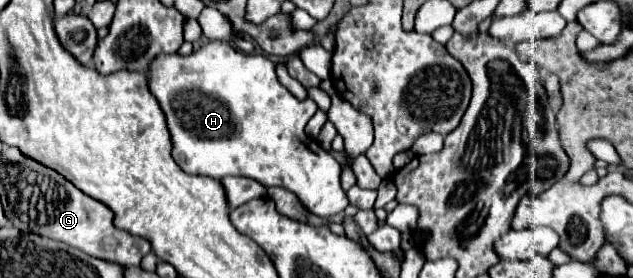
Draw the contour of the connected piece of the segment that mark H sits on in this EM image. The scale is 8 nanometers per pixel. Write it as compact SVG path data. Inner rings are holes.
M210 41L206 43L204 47L200 47L196 53L188 55L188 57L182 57L182 55L162 55L162 59L154 61L154 67L148 71L148 75L152 77L150 79L150 89L154 91L154 97L158 99L158 103L162 103L162 111L166 113L166 119L168 119L168 127L170 127L170 135L172 135L172 157L174 161L190 175L208 175L208 177L214 177L214 179L222 179L222 177L228 177L228 175L242 175L242 177L250 177L250 179L256 179L258 183L266 185L266 187L284 187L288 191L292 191L300 203L314 215L318 217L328 217L328 215L336 215L336 213L342 213L346 207L348 207L348 199L346 199L346 193L344 189L338 185L338 175L340 175L340 163L330 155L326 153L324 149L318 147L318 143L314 139L310 139L306 133L304 133L304 125L308 123L308 119L318 111L318 105L314 103L314 99L308 95L304 101L296 99L286 87L282 87L276 79L276 73L274 73L274 63L264 57L264 55L244 55L242 51L234 49L230 43L224 43L224 41Z

